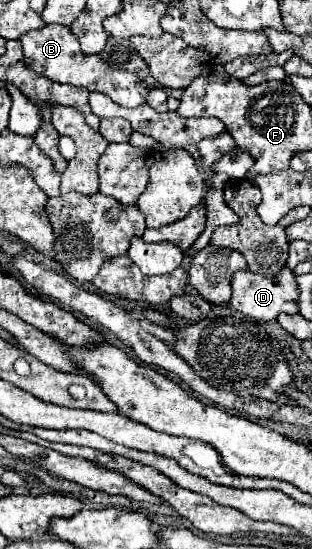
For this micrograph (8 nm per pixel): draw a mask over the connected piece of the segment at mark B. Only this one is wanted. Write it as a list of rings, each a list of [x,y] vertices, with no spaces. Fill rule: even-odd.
[[[47,24],[41,30],[35,32],[27,32],[27,36],[21,36],[21,48],[25,54],[25,64],[27,68],[31,68],[33,72],[47,76],[53,82],[59,84],[73,84],[73,86],[83,86],[89,92],[105,92],[107,96],[111,96],[111,100],[119,102],[119,106],[125,108],[137,108],[141,104],[145,104],[147,92],[151,92],[151,86],[141,80],[137,74],[133,72],[117,72],[111,70],[101,56],[87,56],[81,52],[79,42],[75,40],[75,36],[71,34],[71,30],[67,26],[61,24]]]

